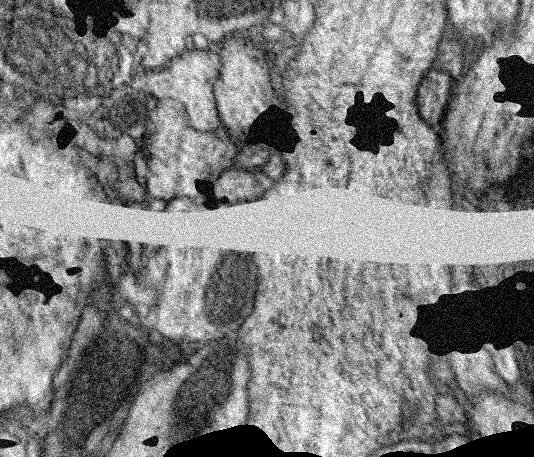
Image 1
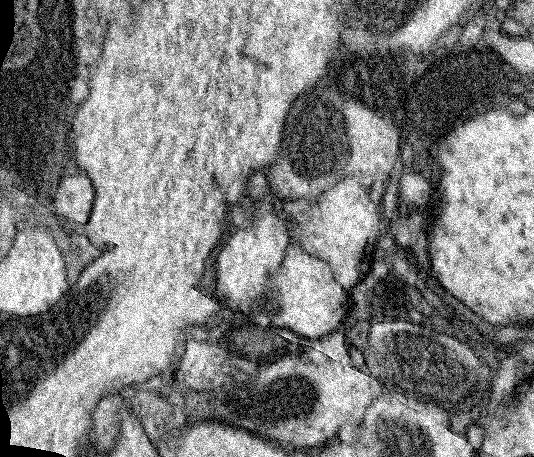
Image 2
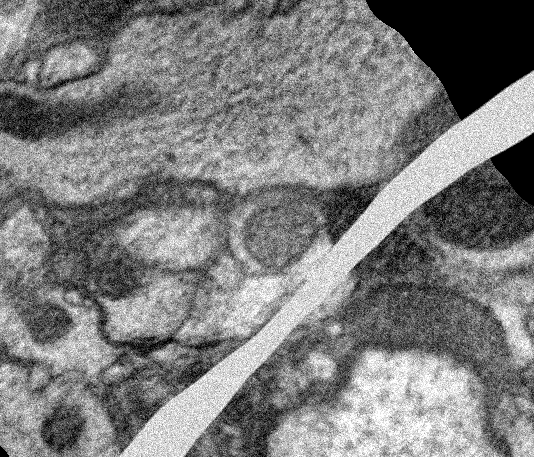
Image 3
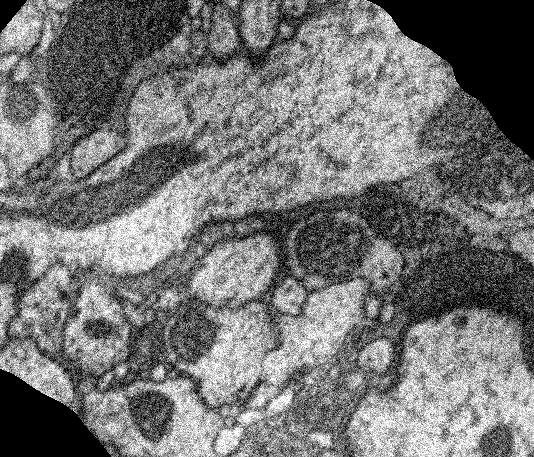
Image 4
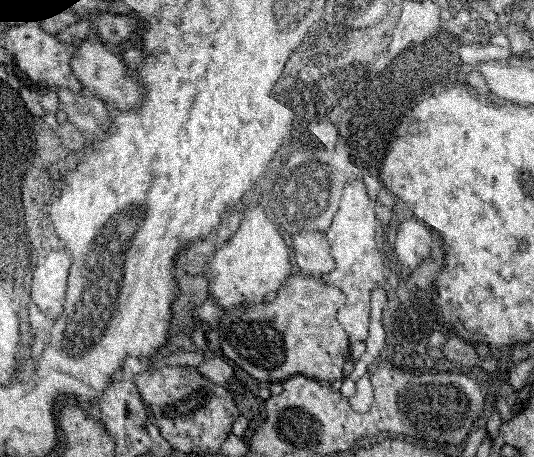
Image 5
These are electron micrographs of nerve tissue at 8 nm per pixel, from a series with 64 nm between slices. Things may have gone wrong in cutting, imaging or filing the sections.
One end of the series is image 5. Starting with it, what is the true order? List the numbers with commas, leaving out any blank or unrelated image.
5, 4, 3, 2, 1

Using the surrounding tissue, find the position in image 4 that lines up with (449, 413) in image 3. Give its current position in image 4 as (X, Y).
(496, 362)

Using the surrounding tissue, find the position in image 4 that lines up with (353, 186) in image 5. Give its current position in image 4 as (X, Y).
(373, 281)

